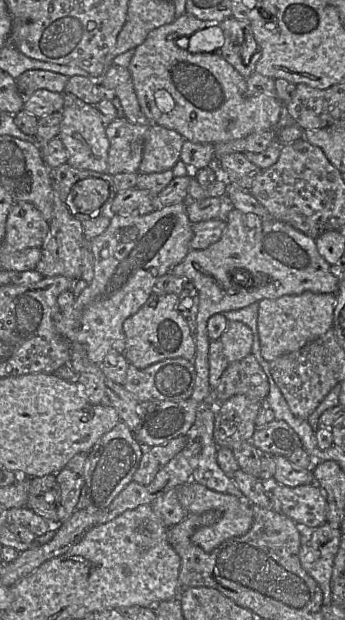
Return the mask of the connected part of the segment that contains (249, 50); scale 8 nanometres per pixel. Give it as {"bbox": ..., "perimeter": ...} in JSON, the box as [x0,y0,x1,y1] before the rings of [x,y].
{"bbox":[207,17,261,80],"perimeter":[[[231,17],[217,24],[220,33],[220,43],[216,48],[207,48],[207,52],[217,51],[246,80],[255,73],[255,66],[261,57],[253,32],[248,22]]]}

